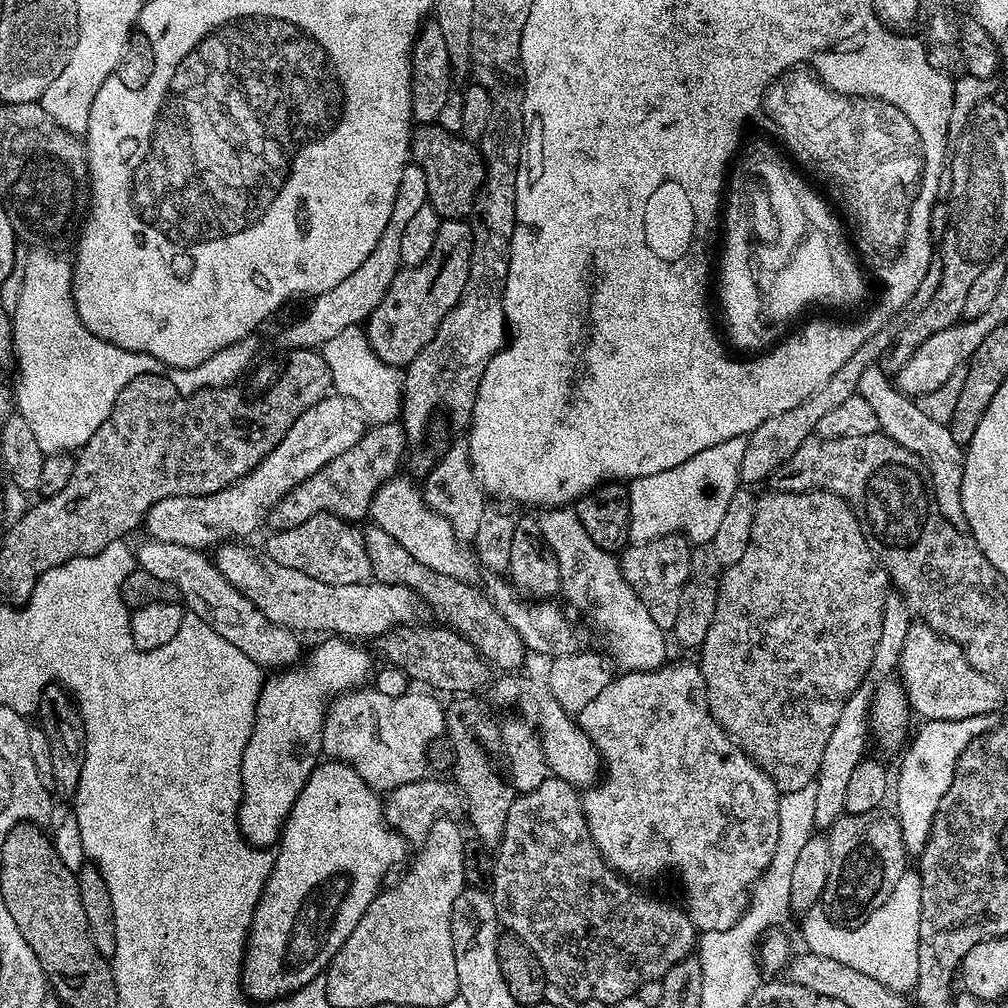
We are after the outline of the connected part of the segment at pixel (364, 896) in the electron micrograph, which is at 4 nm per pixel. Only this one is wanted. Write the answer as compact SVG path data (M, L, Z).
M334 759L317 763L316 769L310 774L306 786L302 786L288 819L284 822L284 831L280 833L278 847L274 852L276 861L270 870L270 878L266 882L264 893L260 895L260 901L256 903L256 909L252 915L252 925L248 931L248 947L244 950L244 968L240 972L240 982L243 984L244 992L248 995L249 1000L253 1002L281 1000L284 996L292 995L302 986L317 979L327 969L334 954L338 954L338 950L346 942L346 938L350 938L350 934L354 934L354 926L358 926L358 921L362 919L362 914L366 914L370 902L374 902L376 895L382 891L382 885L385 883L385 881L383 882L384 875L395 864L402 863L401 865L403 865L405 863L404 843L406 843L405 837L397 833L385 820L381 797L369 784L362 782L362 778L358 778L358 774L349 764L341 764L340 761Z

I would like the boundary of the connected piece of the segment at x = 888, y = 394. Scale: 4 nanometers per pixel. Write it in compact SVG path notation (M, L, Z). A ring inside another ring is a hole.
M874 362L866 366L866 370L862 370L862 378L858 378L856 391L862 397L867 411L869 408L876 415L875 427L900 446L906 446L906 450L915 452L926 469L932 498L936 501L942 518L946 518L946 522L950 522L954 530L967 533L968 519L966 510L962 510L965 449L958 442L954 442L954 434L950 434L948 425L934 422L934 418L926 418L923 407L913 397L905 396L879 363Z

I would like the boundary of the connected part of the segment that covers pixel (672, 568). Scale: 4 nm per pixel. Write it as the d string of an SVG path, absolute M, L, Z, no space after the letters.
M677 534L654 538L641 544L629 543L619 557L620 569L630 586L642 598L642 606L650 610L650 618L665 630L675 629L678 622L678 606L682 602L682 590L692 575L692 549L687 536Z

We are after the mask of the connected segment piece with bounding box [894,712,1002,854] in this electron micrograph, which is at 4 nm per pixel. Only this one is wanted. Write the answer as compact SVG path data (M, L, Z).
M991 712L962 720L929 720L921 723L913 740L911 737L907 741L900 760L900 773L894 776L894 815L900 820L902 842L907 852L919 854L926 846L934 814L938 814L938 806L946 790L950 790L950 782L954 782L954 770L962 750L966 750L974 738L997 728L1001 719L1000 712Z

